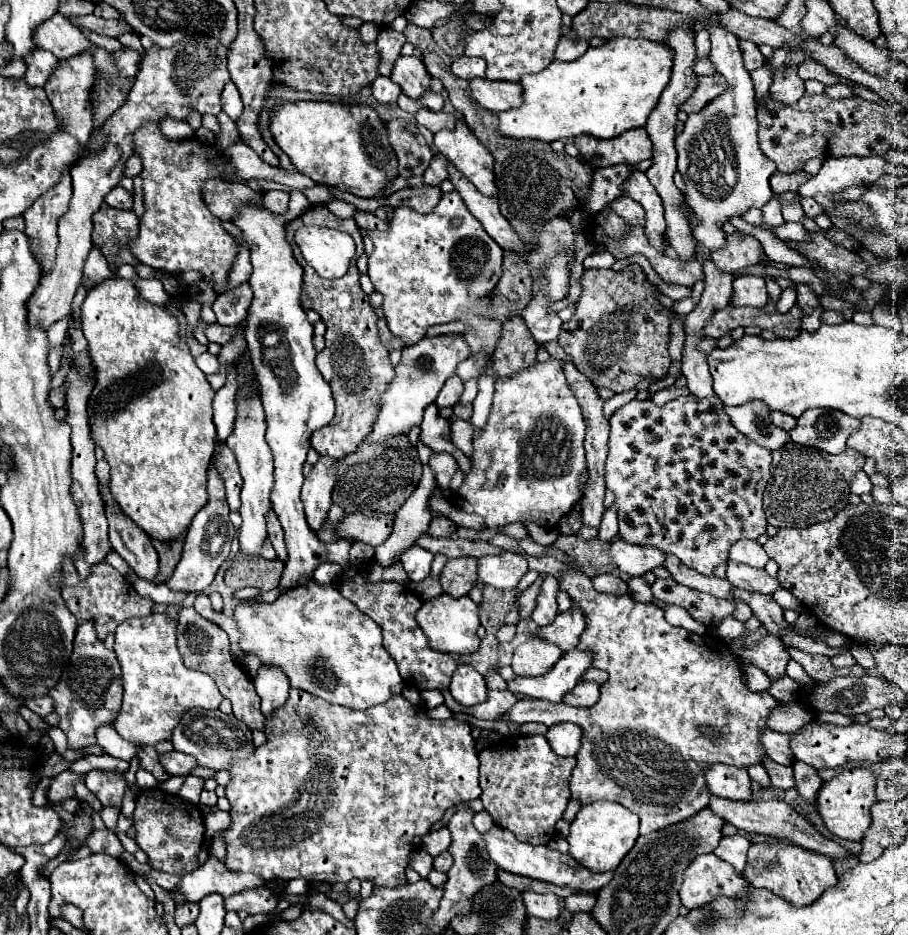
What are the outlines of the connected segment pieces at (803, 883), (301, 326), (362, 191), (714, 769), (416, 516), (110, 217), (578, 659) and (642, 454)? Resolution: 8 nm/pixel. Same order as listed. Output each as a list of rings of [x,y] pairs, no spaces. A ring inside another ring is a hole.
[[[769,839],[765,843],[753,845],[747,855],[747,867],[743,875],[753,887],[769,889],[775,895],[787,899],[793,905],[811,905],[819,895],[837,883],[837,873],[833,867],[833,859],[805,847]]]
[[[247,207],[247,211],[243,211],[239,219],[233,219],[233,223],[243,231],[251,247],[253,275],[249,283],[255,297],[249,307],[245,339],[261,387],[261,401],[267,417],[265,439],[275,457],[275,487],[271,493],[271,503],[279,523],[283,525],[289,553],[279,587],[289,589],[303,575],[311,575],[319,563],[349,563],[351,541],[339,539],[331,545],[323,543],[307,525],[303,503],[299,499],[303,487],[303,463],[307,457],[311,433],[325,427],[333,419],[335,403],[331,397],[331,387],[315,365],[317,351],[313,347],[313,325],[307,321],[305,309],[301,307],[303,269],[295,261],[293,251],[283,235],[285,217],[259,211],[257,207]],[[265,339],[277,339],[277,345],[265,347]]]
[[[331,101],[281,103],[269,115],[269,131],[303,175],[357,197],[381,197],[385,185],[397,175],[397,157],[389,143],[387,127],[369,105]]]
[[[711,763],[703,769],[703,777],[713,795],[733,801],[749,801],[751,797],[751,779],[747,769],[727,763]]]
[[[429,467],[423,469],[423,477],[419,487],[411,493],[411,497],[403,503],[403,507],[395,513],[395,525],[381,545],[375,547],[375,561],[381,567],[389,567],[397,561],[397,557],[421,537],[431,523],[429,497],[435,491],[435,475]]]
[[[103,203],[101,209],[93,215],[93,241],[101,247],[109,263],[115,263],[115,265],[121,265],[121,263],[137,265],[139,263],[135,257],[129,255],[129,241],[137,233],[139,233],[139,217],[133,211],[119,211]]]
[[[579,647],[567,651],[545,675],[539,675],[539,677],[517,677],[515,683],[509,683],[509,691],[513,693],[523,693],[523,695],[529,695],[533,699],[543,699],[543,701],[549,701],[549,703],[559,703],[563,699],[563,695],[575,687],[575,683],[579,683],[581,675],[591,667],[595,655],[593,651],[581,651]]]
[[[687,395],[687,397],[679,397],[673,399],[665,405],[657,405],[651,399],[647,401],[639,401],[633,399],[627,405],[619,407],[613,417],[609,419],[611,423],[611,435],[609,435],[609,455],[607,455],[607,465],[605,465],[605,483],[607,489],[613,491],[615,495],[615,507],[617,507],[617,515],[619,515],[619,537],[627,543],[635,543],[635,545],[651,545],[657,547],[665,553],[671,553],[675,557],[679,557],[687,567],[699,571],[701,575],[713,575],[715,567],[719,563],[727,561],[727,551],[733,543],[737,543],[739,539],[757,539],[759,535],[765,533],[767,529],[767,519],[765,519],[765,511],[763,511],[763,491],[765,485],[769,481],[769,465],[771,465],[771,451],[765,447],[759,447],[757,443],[753,443],[751,439],[747,439],[743,433],[739,433],[733,423],[727,419],[725,411],[723,411],[723,403],[719,397],[695,397],[695,395]]]

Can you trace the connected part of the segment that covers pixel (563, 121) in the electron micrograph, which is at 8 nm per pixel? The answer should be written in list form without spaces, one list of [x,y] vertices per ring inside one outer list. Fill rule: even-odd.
[[[617,37],[607,41],[601,47],[589,47],[579,59],[565,63],[565,61],[551,61],[539,73],[523,75],[523,103],[517,109],[495,113],[499,119],[499,133],[511,139],[539,139],[543,143],[553,143],[557,139],[577,137],[577,135],[591,135],[595,139],[613,139],[613,133],[625,133],[629,129],[645,127],[649,113],[655,109],[659,95],[669,83],[673,69],[673,51],[665,45],[647,39],[629,39]]]

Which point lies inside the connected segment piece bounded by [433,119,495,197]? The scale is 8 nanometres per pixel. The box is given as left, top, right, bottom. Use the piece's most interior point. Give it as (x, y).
(459, 145)

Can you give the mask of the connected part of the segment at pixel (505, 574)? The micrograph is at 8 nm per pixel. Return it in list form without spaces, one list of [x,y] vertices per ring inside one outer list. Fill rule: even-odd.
[[[515,553],[485,555],[479,557],[477,563],[478,581],[501,591],[515,589],[521,577],[527,573],[527,559]]]

